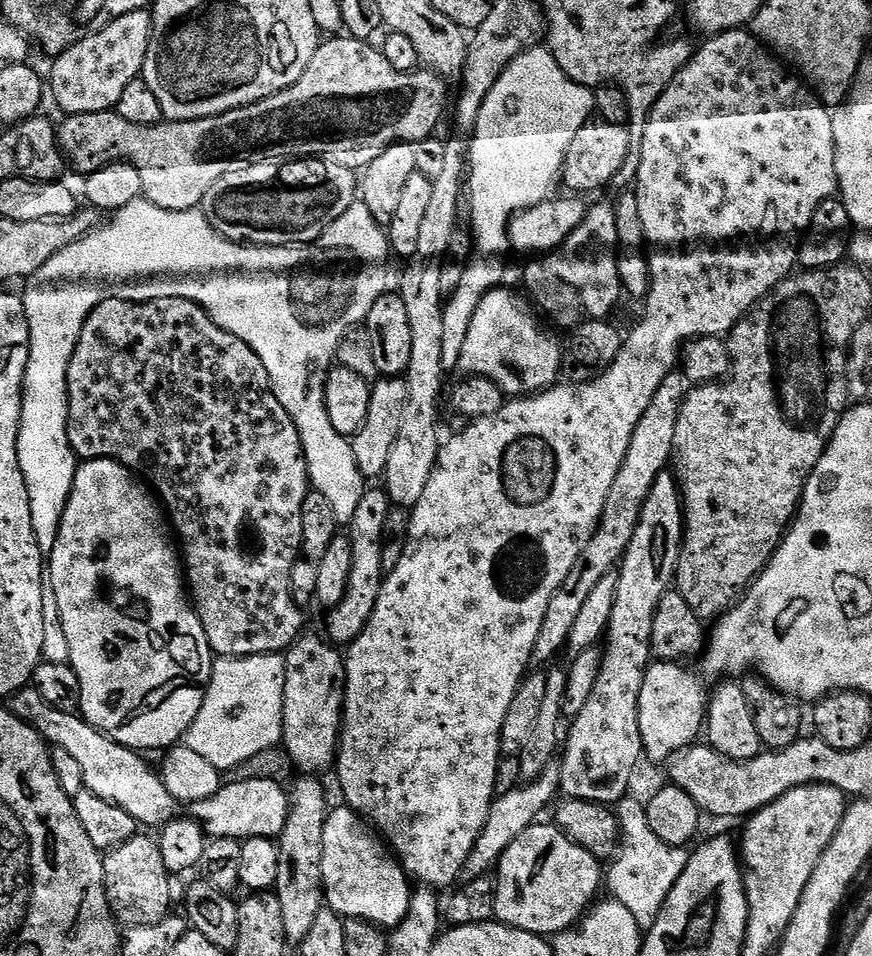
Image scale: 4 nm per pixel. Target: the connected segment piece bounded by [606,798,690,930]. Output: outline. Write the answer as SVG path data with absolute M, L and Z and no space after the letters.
M625 798L614 808L616 818L620 822L620 846L611 861L610 867L612 869L609 872L607 869L606 872L606 888L612 891L609 892L611 899L622 902L622 906L626 906L626 910L630 910L630 914L634 914L640 929L647 930L652 927L652 923L658 918L670 890L674 890L674 882L678 882L678 878L686 870L686 862L690 852L687 847L668 845L662 838L658 838L650 828L645 805L632 799Z

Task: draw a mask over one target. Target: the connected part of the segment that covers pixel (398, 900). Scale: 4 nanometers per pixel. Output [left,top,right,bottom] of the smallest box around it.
[322,807,414,930]

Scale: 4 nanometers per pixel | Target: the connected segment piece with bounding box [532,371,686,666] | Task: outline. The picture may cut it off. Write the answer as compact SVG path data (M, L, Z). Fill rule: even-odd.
M679 371L671 372L662 382L662 386L658 386L658 394L650 398L650 406L646 406L646 414L642 414L638 426L634 426L630 450L626 450L622 470L618 470L618 478L614 478L614 486L610 486L600 524L590 542L586 542L586 550L582 550L582 554L574 562L574 570L566 574L566 582L562 582L554 598L550 598L546 618L542 618L542 630L538 630L538 638L534 642L533 665L551 665L555 661L552 659L560 651L563 653L567 649L570 630L574 627L576 617L593 592L594 586L624 559L630 546L630 538L634 538L634 530L642 518L642 506L646 506L646 498L658 474L666 471L673 459L674 430L678 430L678 414L685 395L686 381L683 375Z

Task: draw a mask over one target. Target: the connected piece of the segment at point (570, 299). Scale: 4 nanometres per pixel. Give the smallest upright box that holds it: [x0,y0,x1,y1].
[525,199,624,328]

